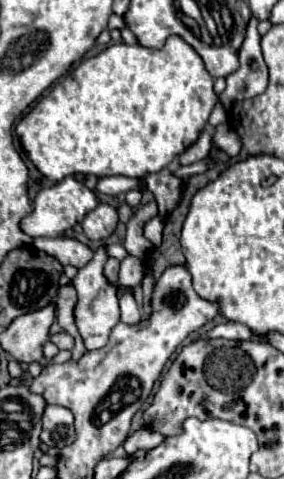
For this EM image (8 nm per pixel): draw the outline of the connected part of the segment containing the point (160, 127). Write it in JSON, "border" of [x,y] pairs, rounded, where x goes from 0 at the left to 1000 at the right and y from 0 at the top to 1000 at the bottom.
{"border":[[[592,75],[585,92],[563,100],[563,104],[535,104],[535,100],[507,100],[493,92],[401,92],[401,96],[380,96],[373,104],[359,104],[352,113],[310,121],[310,125],[289,125],[289,134],[218,171],[204,171],[183,192],[169,200],[148,200],[134,209],[134,217],[106,230],[99,242],[85,242],[63,263],[56,263],[56,280],[77,296],[77,309],[92,313],[99,330],[113,334],[113,342],[162,367],[176,372],[183,380],[211,380],[218,372],[232,367],[254,367],[268,359],[289,359],[289,363],[331,363],[345,372],[359,367],[408,367],[408,363],[430,363],[430,367],[458,367],[458,372],[500,372],[528,359],[563,359],[577,347],[592,347],[620,326],[634,326],[655,309],[669,309],[704,276],[718,271],[718,263],[732,259],[732,246],[746,238],[761,221],[761,192],[754,192],[754,163],[732,154],[732,146],[718,142],[718,129],[704,125],[704,117],[690,113],[690,104],[655,92],[634,75]]]}

